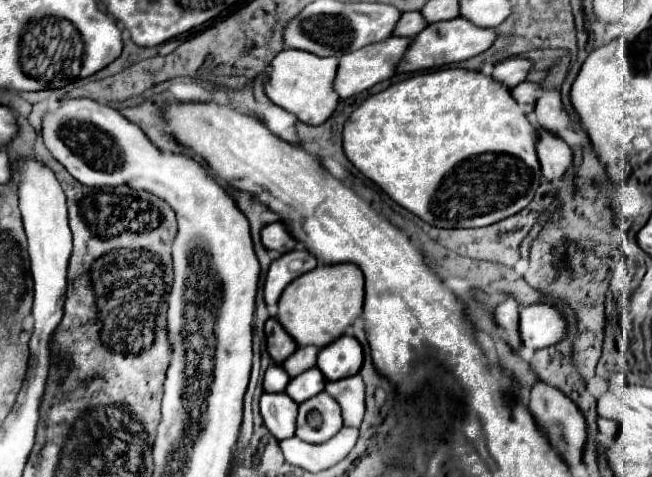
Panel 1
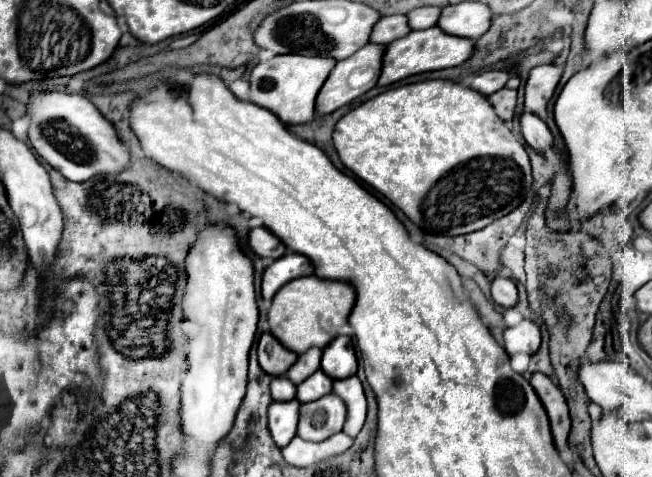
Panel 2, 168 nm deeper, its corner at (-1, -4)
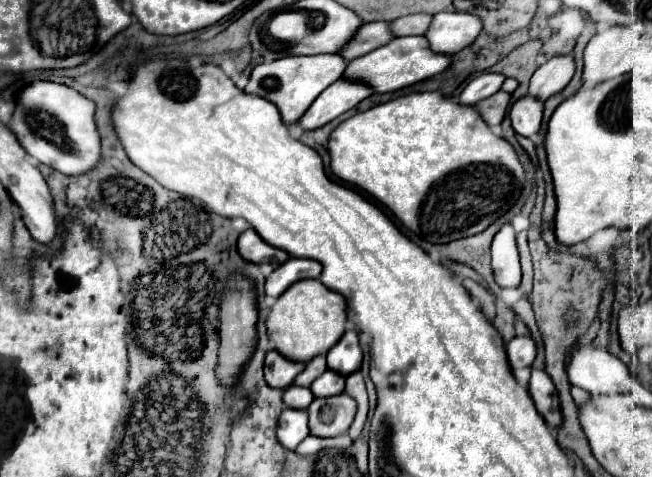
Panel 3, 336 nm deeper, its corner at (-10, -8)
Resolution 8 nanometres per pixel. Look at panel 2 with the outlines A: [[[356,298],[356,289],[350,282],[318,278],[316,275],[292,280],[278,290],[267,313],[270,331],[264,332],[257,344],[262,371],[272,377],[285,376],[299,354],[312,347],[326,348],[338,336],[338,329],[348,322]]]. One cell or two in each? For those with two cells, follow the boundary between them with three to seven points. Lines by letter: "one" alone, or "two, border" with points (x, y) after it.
A: two, border (269, 332), (285, 347), (292, 349), (298, 355)

